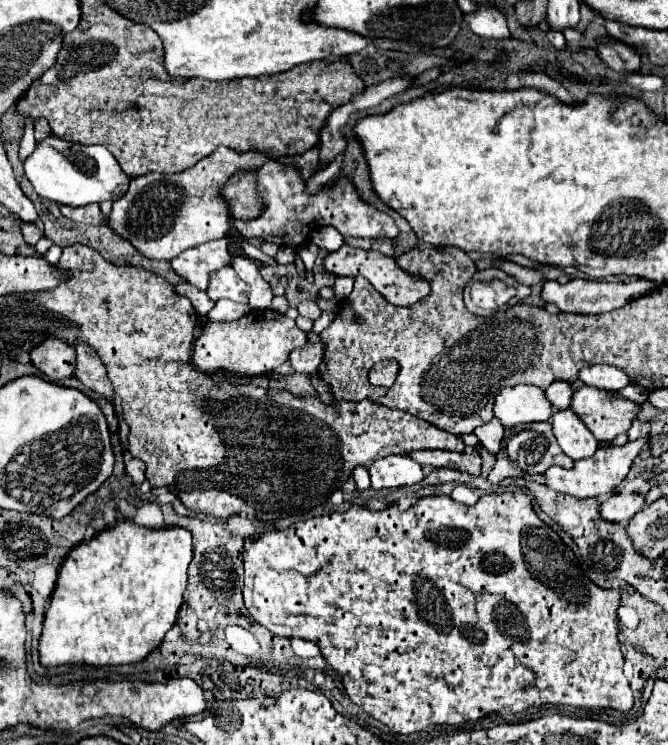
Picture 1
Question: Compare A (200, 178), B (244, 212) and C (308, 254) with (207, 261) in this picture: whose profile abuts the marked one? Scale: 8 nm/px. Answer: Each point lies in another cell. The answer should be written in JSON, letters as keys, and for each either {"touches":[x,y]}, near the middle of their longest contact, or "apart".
{"A":{"touches":[198,245]},"B":"apart","C":"apart"}

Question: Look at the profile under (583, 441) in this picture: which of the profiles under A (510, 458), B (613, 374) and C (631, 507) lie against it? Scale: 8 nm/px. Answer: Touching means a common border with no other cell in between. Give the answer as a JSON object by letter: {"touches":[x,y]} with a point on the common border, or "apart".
{"A":{"touches":[558,443]},"B":"apart","C":"apart"}

